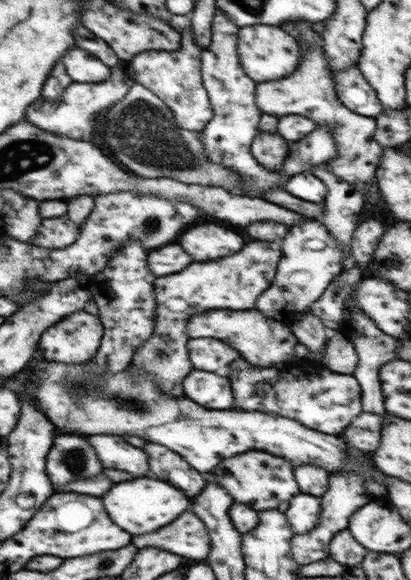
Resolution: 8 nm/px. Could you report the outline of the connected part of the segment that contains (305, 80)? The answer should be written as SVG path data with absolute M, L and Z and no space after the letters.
M299 43L303 59L299 61L297 69L283 77L283 79L258 83L255 90L255 103L260 113L269 113L278 119L286 115L305 116L319 126L331 126L333 138L337 142L337 157L327 161L324 165L333 174L355 185L357 189L375 190L377 177L375 170L381 162L383 147L374 141L376 118L353 113L345 107L336 95L335 84L329 63L325 59L324 43Z

